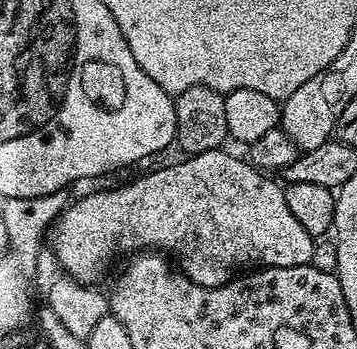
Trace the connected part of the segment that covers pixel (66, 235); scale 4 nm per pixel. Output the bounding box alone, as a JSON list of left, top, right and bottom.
[48,148,315,286]

